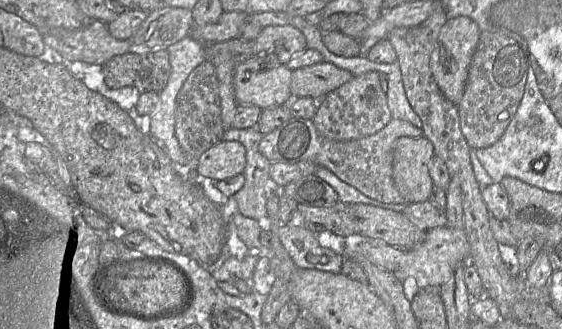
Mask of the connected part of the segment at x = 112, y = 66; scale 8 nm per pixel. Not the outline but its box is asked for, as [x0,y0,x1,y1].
[102,49,166,94]

